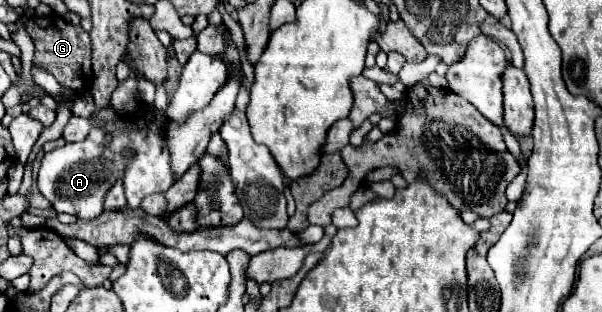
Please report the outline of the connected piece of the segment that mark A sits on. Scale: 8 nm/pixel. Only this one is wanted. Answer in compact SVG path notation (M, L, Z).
M91 130L85 140L65 144L63 148L55 148L43 156L37 174L37 188L51 202L57 214L65 212L83 220L93 220L103 212L107 188L111 188L127 168L127 160L123 160L119 152L111 152L107 144L111 144L111 140L107 140L105 132Z

